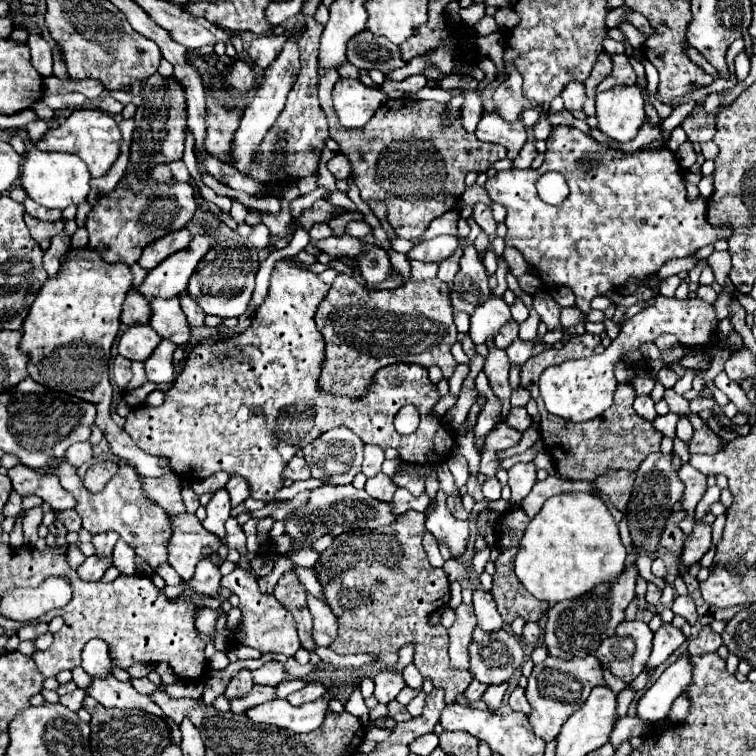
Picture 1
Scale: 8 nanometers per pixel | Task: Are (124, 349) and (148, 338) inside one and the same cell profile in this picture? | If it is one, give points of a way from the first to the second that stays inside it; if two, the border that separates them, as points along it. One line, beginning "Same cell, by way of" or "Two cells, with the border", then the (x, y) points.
Same cell, by way of (133, 337)

